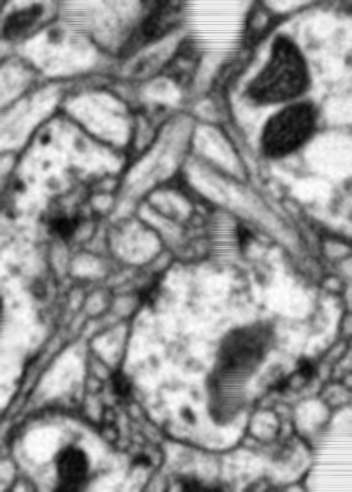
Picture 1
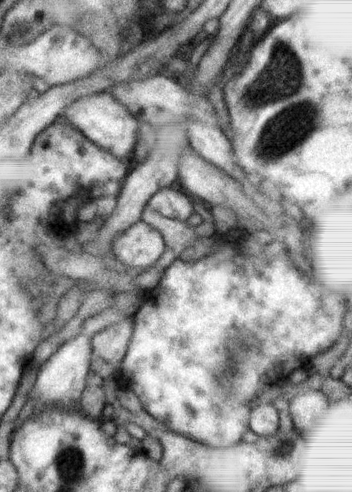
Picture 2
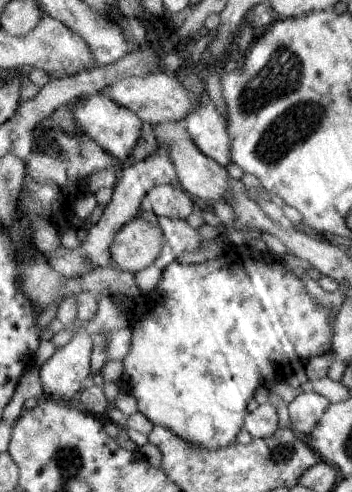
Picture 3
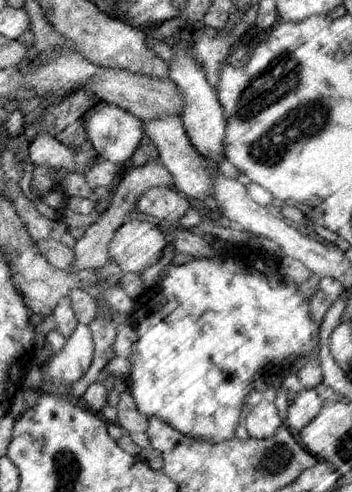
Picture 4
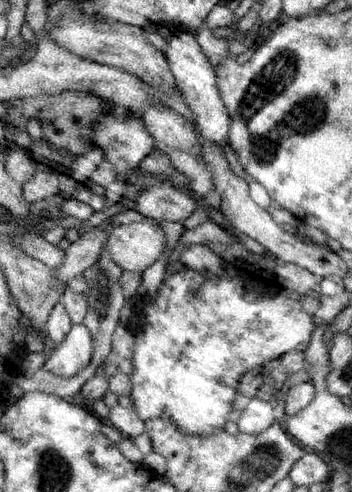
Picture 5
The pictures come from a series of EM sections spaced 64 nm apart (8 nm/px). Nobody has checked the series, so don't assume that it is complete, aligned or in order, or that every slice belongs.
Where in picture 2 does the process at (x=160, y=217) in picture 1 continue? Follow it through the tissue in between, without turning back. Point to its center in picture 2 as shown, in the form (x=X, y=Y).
(x=178, y=236)

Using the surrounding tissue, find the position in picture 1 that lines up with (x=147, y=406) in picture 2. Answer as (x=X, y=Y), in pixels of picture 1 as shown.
(x=146, y=412)

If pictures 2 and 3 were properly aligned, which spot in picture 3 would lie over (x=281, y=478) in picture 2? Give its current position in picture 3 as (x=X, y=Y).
(x=281, y=481)

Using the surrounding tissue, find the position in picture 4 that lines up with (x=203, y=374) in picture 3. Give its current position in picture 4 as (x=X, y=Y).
(x=206, y=372)

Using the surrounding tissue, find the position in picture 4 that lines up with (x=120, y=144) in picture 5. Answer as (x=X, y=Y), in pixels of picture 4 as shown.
(x=117, y=142)

